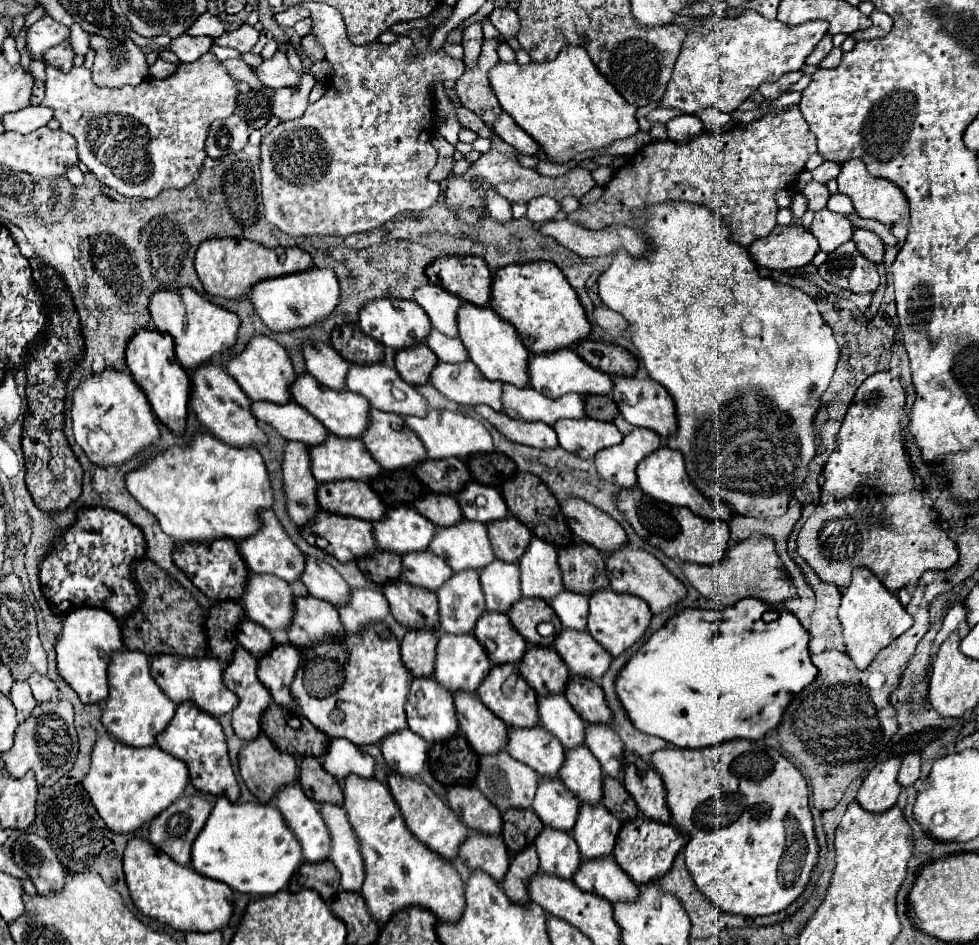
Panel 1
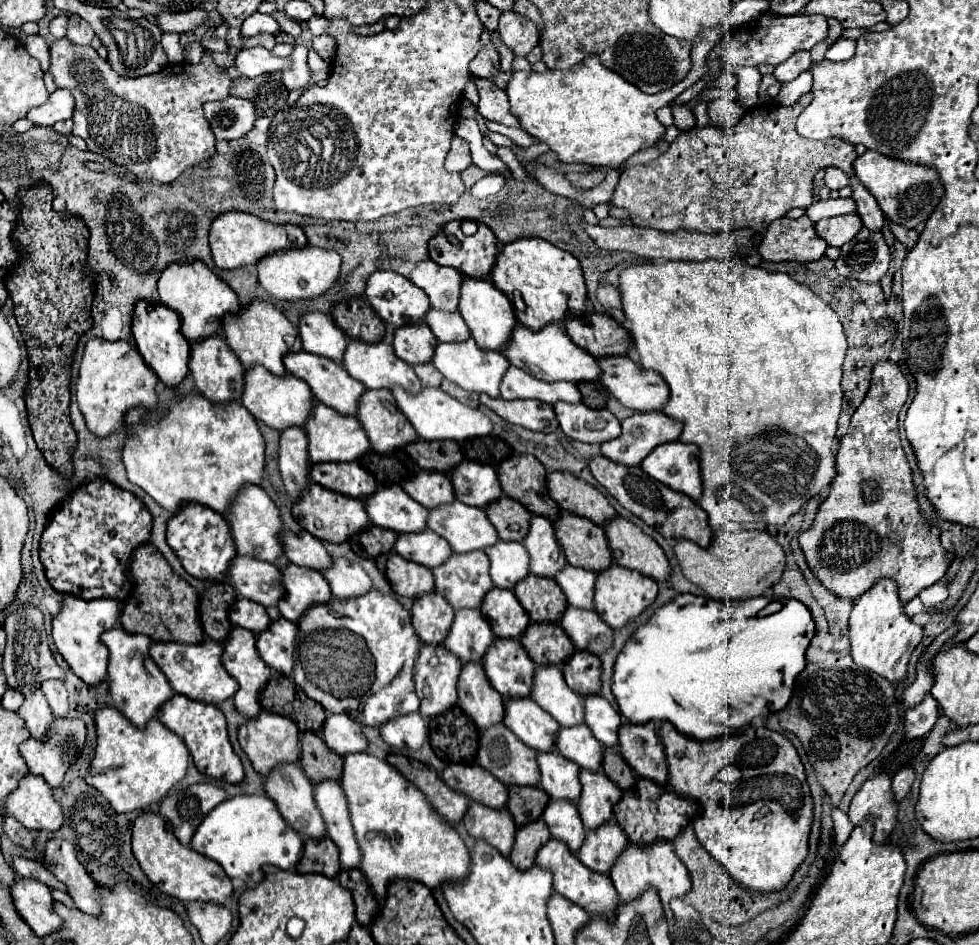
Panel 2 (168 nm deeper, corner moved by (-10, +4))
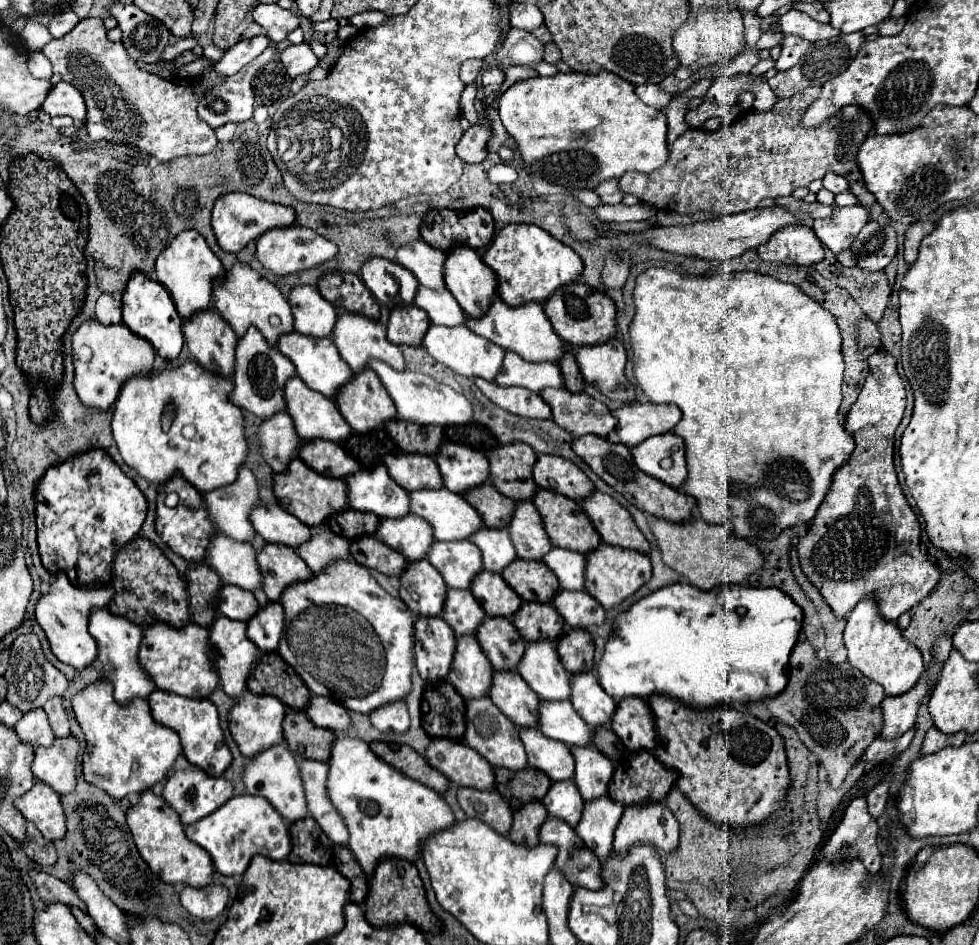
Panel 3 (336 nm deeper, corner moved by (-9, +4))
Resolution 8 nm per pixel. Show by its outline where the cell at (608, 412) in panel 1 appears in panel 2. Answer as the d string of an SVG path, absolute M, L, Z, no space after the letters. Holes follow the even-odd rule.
M580 382L578 390L582 392L582 402L590 408L606 408L606 400L610 394L602 386L602 382Z

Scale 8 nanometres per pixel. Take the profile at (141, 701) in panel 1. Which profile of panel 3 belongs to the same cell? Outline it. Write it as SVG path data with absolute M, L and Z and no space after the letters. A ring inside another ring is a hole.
M95 608L89 614L89 634L99 644L97 656L103 662L103 670L105 670L103 676L115 686L115 700L119 704L127 704L137 696L147 698L155 690L155 684L145 674L145 670L139 666L139 660L137 660L139 644L143 638L143 628L139 624L125 620L125 616L113 616L107 608Z

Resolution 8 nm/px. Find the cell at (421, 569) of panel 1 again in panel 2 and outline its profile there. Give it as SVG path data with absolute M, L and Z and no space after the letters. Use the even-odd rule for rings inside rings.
M426 530L422 534L400 534L394 550L404 560L416 562L430 570L438 568L438 564L444 564L452 556L450 544L446 544L446 540L442 540L442 536L438 536L430 530Z

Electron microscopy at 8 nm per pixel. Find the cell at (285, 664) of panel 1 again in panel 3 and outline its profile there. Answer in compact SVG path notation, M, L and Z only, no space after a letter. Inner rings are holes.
M269 602L265 606L259 606L259 612L247 620L247 636L263 652L275 652L283 626L283 606Z

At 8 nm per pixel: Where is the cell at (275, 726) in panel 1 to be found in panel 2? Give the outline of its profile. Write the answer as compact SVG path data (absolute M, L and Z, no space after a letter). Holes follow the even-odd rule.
M274 676L262 690L260 704L270 714L280 714L296 722L300 732L320 732L326 720L324 708L306 698L292 678Z

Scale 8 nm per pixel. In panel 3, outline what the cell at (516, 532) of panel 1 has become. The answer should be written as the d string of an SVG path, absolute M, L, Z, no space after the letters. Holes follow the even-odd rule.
M489 482L485 486L477 486L463 494L463 498L477 510L477 514L483 518L485 526L489 528L507 528L511 522L515 502L497 492Z

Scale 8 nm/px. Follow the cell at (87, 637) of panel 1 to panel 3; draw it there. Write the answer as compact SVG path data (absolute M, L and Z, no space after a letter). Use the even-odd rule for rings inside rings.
M57 572L53 576L49 592L43 594L35 604L35 618L37 618L39 626L45 630L51 652L61 662L65 662L73 668L85 668L95 660L97 642L87 632L89 614L95 606L105 608L111 602L111 598L113 598L111 584L87 584L85 588L81 588L81 586L71 584L71 580L67 580L65 572Z

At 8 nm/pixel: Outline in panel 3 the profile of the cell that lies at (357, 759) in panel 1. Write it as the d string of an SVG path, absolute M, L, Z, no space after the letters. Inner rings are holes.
M313 696L309 698L305 710L303 710L317 726L323 728L331 728L331 730L347 730L351 726L351 718L349 712L345 708L341 708L341 704L337 704L335 700L329 700L325 696Z

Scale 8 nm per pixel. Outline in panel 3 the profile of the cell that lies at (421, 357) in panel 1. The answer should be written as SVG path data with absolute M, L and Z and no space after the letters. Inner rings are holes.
M415 304L411 308L393 308L387 324L387 334L389 340L399 346L419 346L429 324L429 316L425 316L425 312L421 312L421 308Z

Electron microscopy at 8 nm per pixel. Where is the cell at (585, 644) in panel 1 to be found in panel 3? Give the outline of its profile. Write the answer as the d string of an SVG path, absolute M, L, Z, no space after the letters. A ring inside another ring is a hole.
M559 590L551 602L571 628L591 628L605 620L605 610L585 590L581 592Z

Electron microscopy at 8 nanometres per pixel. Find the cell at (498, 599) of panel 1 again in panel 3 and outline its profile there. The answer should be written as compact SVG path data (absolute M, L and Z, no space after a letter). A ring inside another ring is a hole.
M485 526L481 532L473 534L469 540L481 550L483 566L491 572L503 572L503 568L509 566L517 558L509 532L503 528Z

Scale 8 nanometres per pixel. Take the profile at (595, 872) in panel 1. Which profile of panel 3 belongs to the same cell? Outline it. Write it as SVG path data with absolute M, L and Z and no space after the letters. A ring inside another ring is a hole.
M607 794L601 800L591 800L583 808L583 816L575 830L601 862L611 854L613 834L623 816L623 808L623 804L613 804Z

